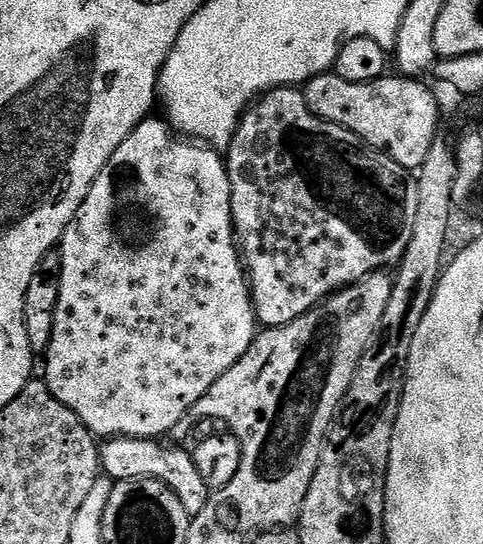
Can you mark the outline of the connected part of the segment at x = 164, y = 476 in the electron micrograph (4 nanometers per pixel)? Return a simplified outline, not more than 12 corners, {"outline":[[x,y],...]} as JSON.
{"outline":[[110,437],[111,480],[159,479],[196,516],[212,490],[194,456],[157,439]]}

